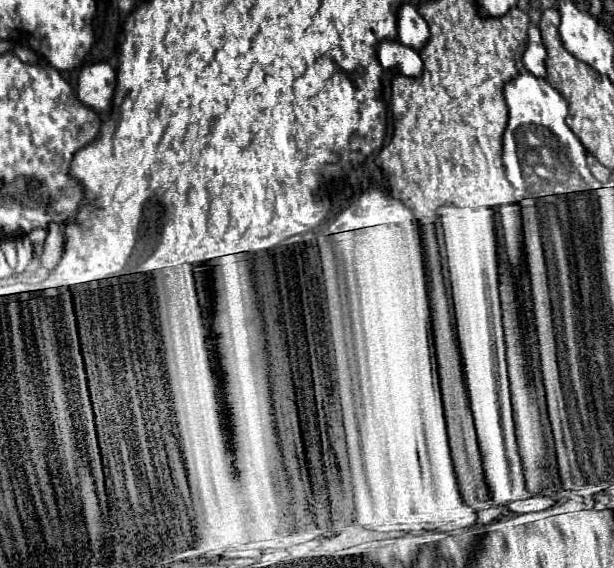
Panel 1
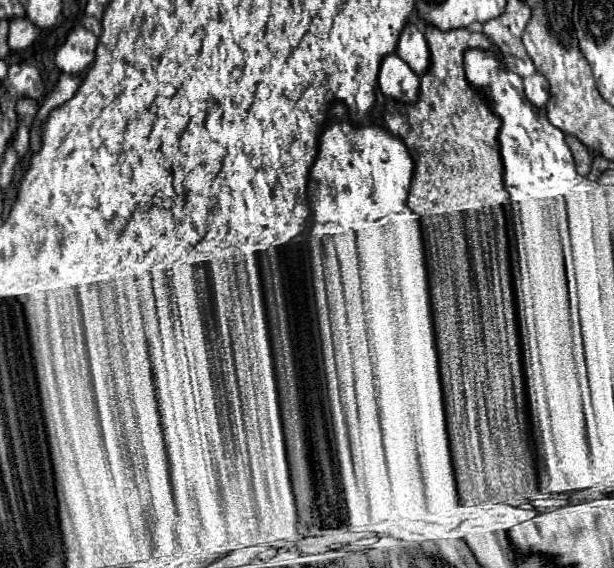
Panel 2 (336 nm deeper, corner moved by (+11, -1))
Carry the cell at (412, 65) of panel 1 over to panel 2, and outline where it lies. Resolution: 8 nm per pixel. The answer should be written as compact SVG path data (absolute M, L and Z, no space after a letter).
M390 53L380 65L378 85L386 97L402 103L414 103L418 99L420 77L396 53Z

